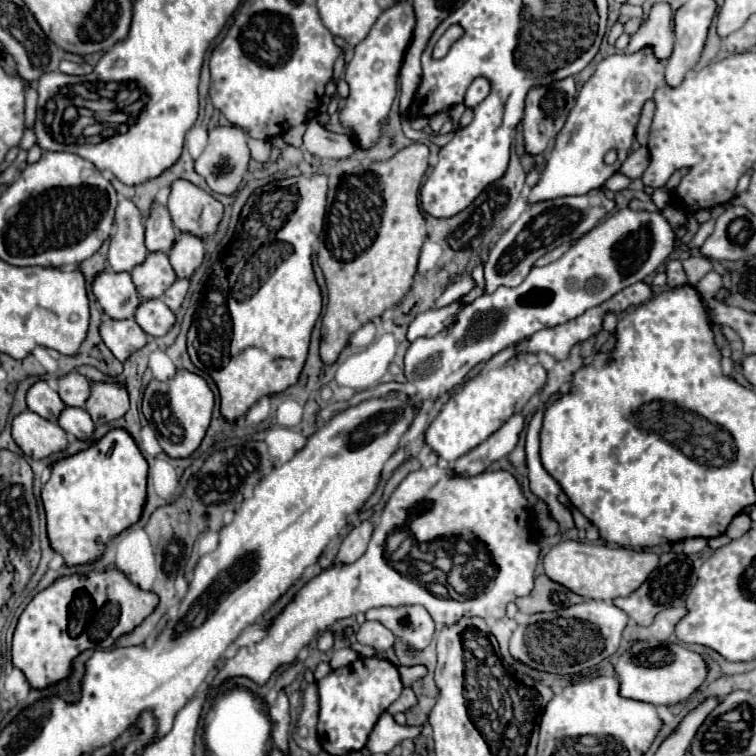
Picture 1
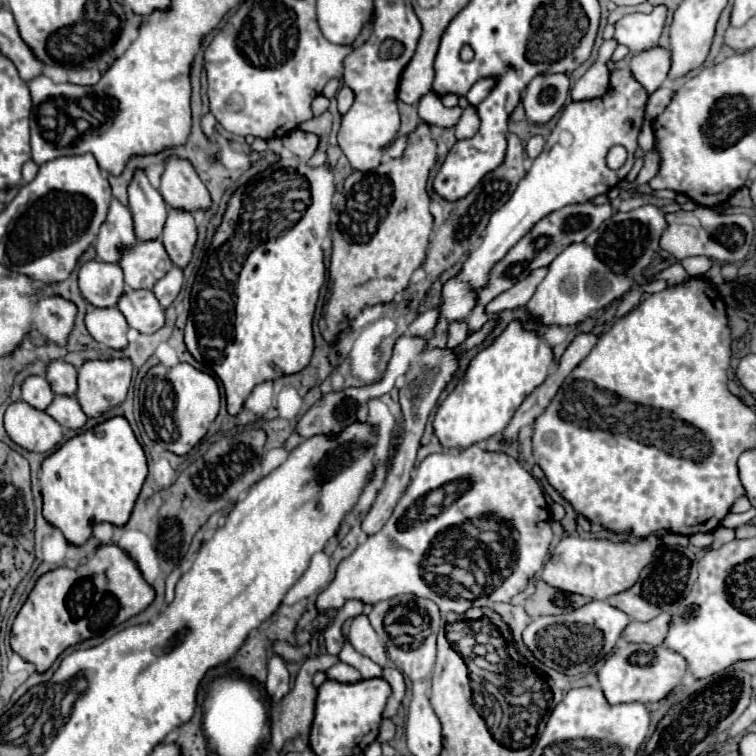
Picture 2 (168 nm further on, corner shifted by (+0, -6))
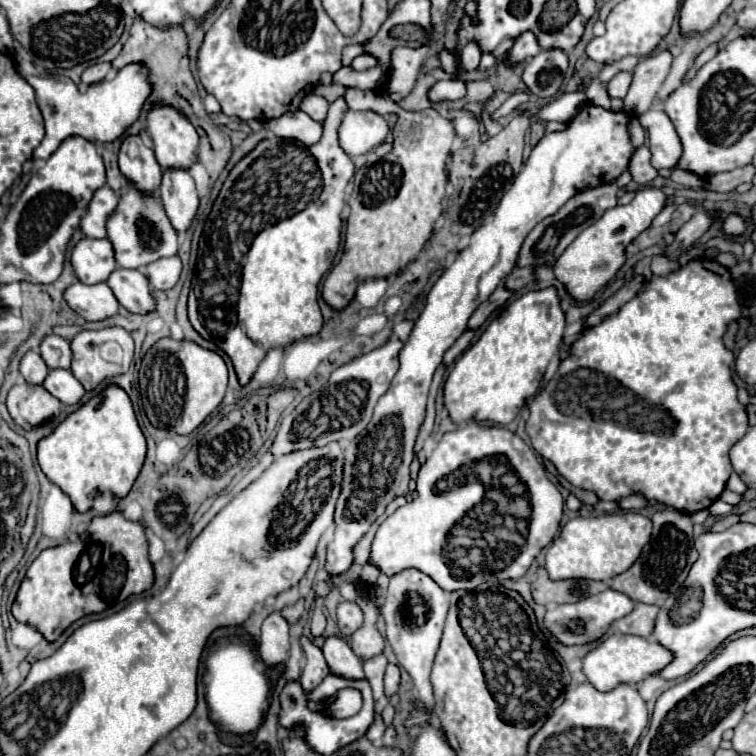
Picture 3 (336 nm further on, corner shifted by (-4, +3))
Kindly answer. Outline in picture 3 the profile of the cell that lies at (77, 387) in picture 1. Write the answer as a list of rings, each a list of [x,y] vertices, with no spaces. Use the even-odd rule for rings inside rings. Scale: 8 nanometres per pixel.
[[[47,334],[39,348],[41,358],[49,368],[69,368],[71,366],[71,346],[65,338],[57,334]]]

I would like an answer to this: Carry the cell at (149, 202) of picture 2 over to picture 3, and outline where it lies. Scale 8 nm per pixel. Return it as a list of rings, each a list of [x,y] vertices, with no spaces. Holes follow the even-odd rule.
[[[139,134],[127,136],[121,142],[119,170],[123,172],[123,176],[127,180],[135,182],[135,186],[139,186],[139,190],[143,190],[147,194],[155,192],[159,188],[161,166],[157,162],[153,150],[143,144],[143,138]]]

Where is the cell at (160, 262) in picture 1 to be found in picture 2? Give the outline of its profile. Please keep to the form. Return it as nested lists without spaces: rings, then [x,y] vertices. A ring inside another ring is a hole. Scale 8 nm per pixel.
[[[159,239],[151,243],[137,241],[133,249],[123,253],[119,265],[125,273],[125,283],[131,289],[153,289],[153,285],[173,267]]]

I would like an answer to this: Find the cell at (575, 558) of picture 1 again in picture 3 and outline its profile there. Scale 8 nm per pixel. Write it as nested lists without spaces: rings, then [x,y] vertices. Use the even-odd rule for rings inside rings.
[[[613,512],[605,516],[577,516],[569,520],[559,536],[551,542],[545,554],[545,570],[551,580],[565,578],[587,578],[587,580],[611,580],[615,574],[627,570],[641,548],[649,542],[651,520],[637,512]]]

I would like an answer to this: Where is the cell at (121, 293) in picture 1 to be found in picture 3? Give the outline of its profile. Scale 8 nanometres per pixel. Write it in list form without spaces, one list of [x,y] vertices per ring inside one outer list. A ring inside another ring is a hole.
[[[81,238],[71,250],[71,266],[77,278],[85,284],[105,282],[107,274],[115,270],[115,256],[107,238]]]

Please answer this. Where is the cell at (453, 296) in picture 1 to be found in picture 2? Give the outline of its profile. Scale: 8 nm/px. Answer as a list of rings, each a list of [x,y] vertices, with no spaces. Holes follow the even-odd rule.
[[[429,309],[409,325],[409,333],[419,335],[419,337],[427,337],[435,329],[437,321],[439,321],[439,309]]]

